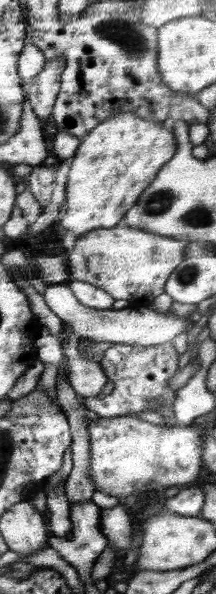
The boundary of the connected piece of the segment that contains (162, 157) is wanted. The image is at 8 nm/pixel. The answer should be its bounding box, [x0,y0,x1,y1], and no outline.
[60,112,177,238]

